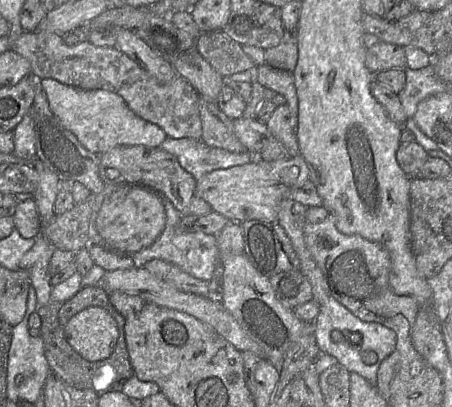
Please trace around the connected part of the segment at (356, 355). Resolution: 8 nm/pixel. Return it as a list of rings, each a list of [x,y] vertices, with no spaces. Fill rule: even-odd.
[[[331,295],[320,307],[314,329],[321,353],[332,355],[349,372],[360,374],[372,385],[376,384],[379,364],[395,348],[396,336],[391,329],[359,319]]]

